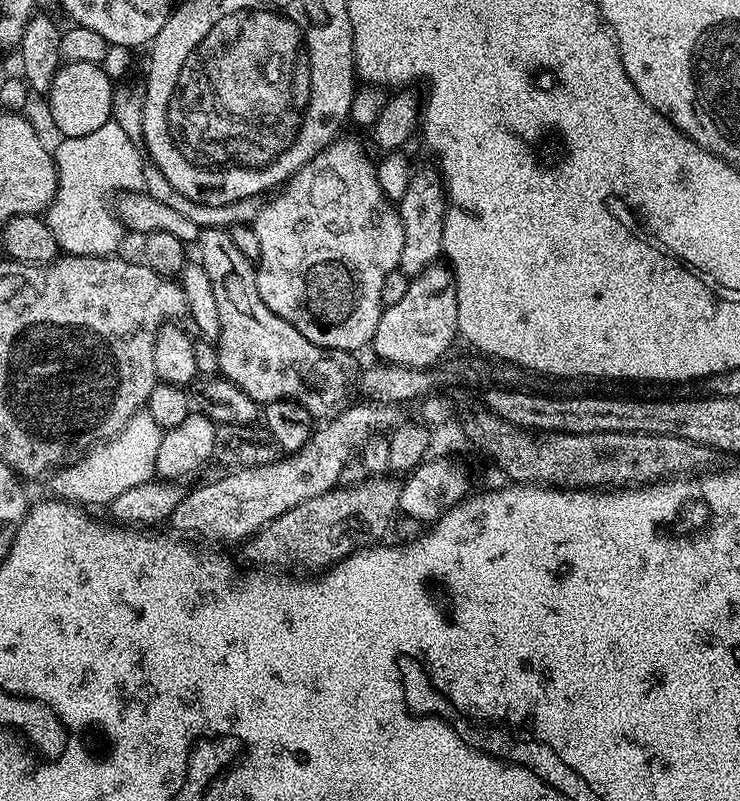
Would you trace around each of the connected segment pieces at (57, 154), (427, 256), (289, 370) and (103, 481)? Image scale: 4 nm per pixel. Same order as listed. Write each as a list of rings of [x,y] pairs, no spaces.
[[[111,120],[98,127],[91,134],[83,135],[82,138],[61,137],[58,144],[53,147],[53,159],[57,162],[57,177],[59,180],[92,180],[96,188],[100,188],[100,200],[104,200],[104,208],[114,208],[115,198],[125,192],[141,191],[144,186],[146,160],[137,144],[132,140],[122,126]]]
[[[435,167],[425,172],[413,171],[406,194],[398,201],[398,211],[402,222],[402,258],[399,269],[409,278],[417,276],[426,266],[437,263],[444,250],[444,216],[450,205],[446,199],[443,179]]]
[[[202,228],[200,230],[200,238],[198,241],[198,249],[200,248],[200,256],[198,262],[206,270],[206,274],[210,274],[210,282],[214,290],[214,302],[218,302],[218,322],[220,323],[220,337],[215,340],[215,348],[218,354],[218,362],[220,363],[219,375],[229,380],[234,386],[240,387],[256,400],[260,406],[268,405],[275,400],[292,400],[294,403],[300,404],[305,408],[312,418],[320,422],[327,421],[329,418],[338,415],[344,411],[349,403],[348,391],[353,391],[354,385],[358,380],[358,367],[356,368],[356,356],[350,352],[342,350],[334,350],[333,348],[323,348],[314,342],[310,342],[310,338],[306,338],[302,334],[298,334],[298,330],[294,330],[294,326],[290,326],[290,322],[286,322],[286,318],[278,318],[278,314],[274,314],[274,310],[270,310],[270,306],[266,306],[266,302],[262,302],[262,294],[258,294],[258,286],[256,285],[256,270],[253,261],[246,258],[246,254],[242,254],[242,250],[238,250],[238,246],[234,246],[231,231],[222,228]]]
[[[147,410],[136,412],[134,418],[126,422],[126,426],[117,436],[89,448],[80,459],[59,469],[51,477],[51,495],[71,500],[81,506],[111,505],[112,500],[118,498],[118,494],[123,494],[133,486],[142,486],[142,482],[156,476],[158,446],[162,443],[164,434],[165,429],[160,428]]]

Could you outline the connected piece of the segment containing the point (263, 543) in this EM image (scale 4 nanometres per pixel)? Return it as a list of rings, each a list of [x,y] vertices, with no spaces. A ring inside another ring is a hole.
[[[369,475],[367,480],[348,487],[337,486],[318,498],[306,498],[306,502],[298,502],[286,514],[277,520],[270,521],[265,528],[260,529],[255,536],[249,536],[243,541],[244,556],[249,565],[263,566],[268,570],[296,570],[305,568],[305,573],[316,574],[327,570],[339,560],[344,560],[360,548],[366,548],[383,541],[392,524],[392,519],[398,516],[398,498],[400,497],[401,481],[388,480],[379,476]]]

